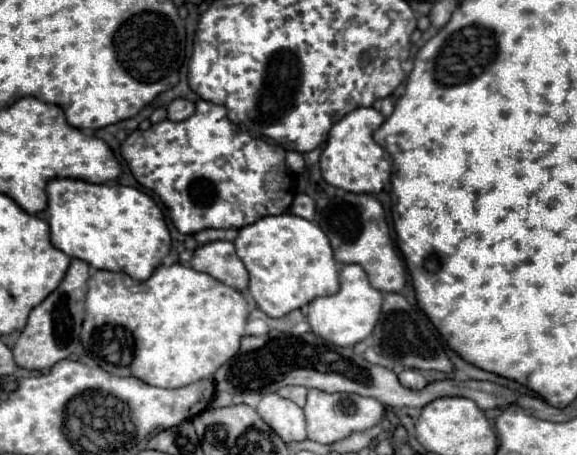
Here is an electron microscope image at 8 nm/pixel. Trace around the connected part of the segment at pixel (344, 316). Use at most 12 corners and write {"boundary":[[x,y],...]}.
{"boundary":[[360,264],[340,270],[340,292],[308,304],[316,336],[338,346],[368,338],[382,292]]}

